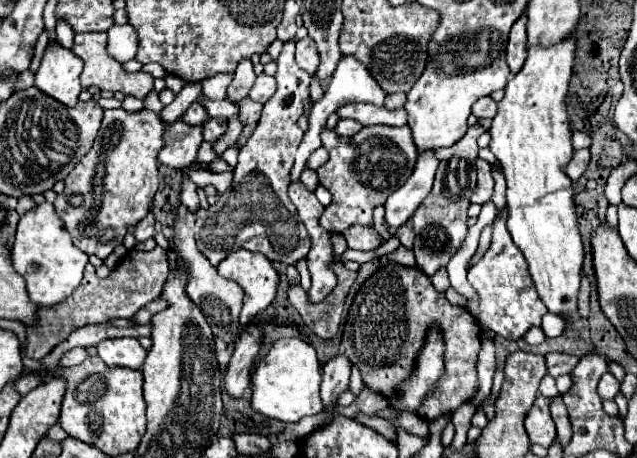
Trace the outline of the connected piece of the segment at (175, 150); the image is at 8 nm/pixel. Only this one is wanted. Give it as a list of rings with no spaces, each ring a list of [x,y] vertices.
[[[177,119],[167,127],[163,141],[165,145],[159,151],[159,163],[175,169],[189,167],[203,143],[203,127],[191,127]]]

